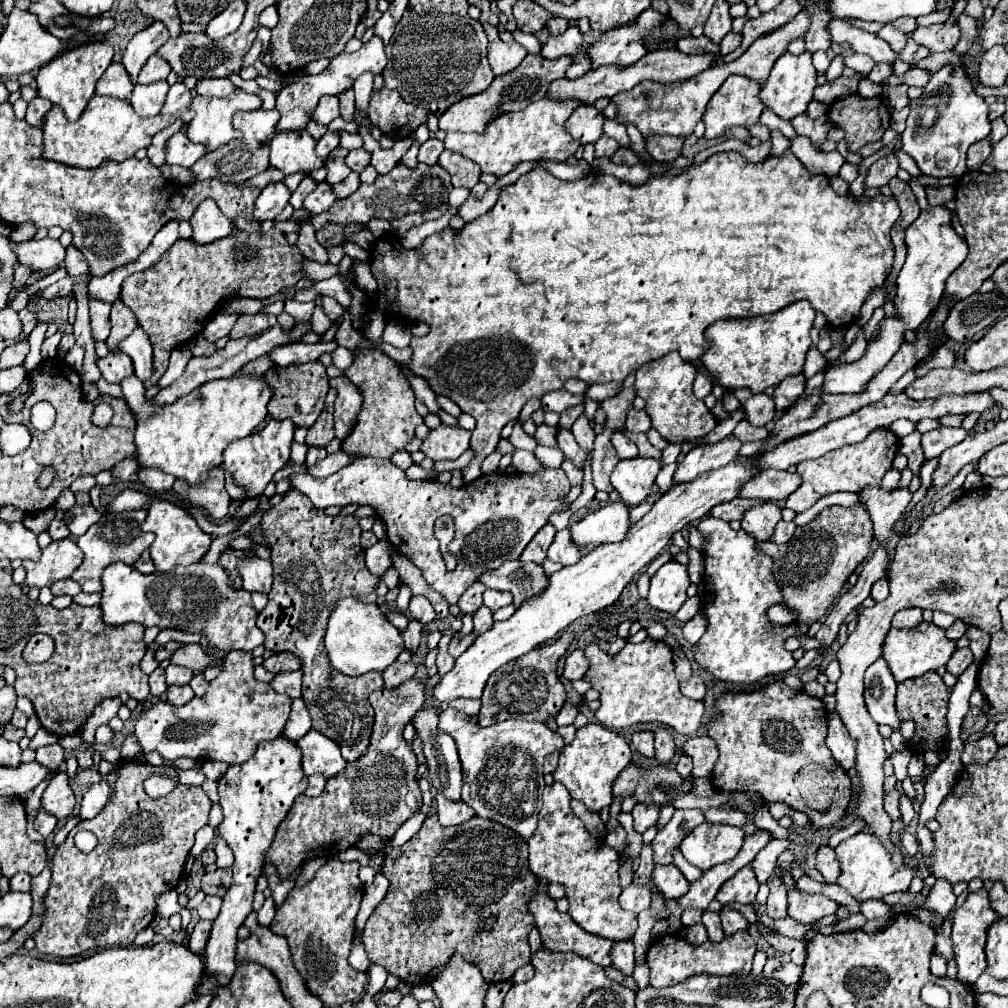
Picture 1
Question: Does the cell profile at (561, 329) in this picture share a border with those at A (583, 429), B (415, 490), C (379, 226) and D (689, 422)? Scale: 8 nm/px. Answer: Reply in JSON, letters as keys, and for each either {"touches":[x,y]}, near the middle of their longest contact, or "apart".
{"A":"apart","B":{"touches":[474,480]},"C":{"touches":[383,235]},"D":{"touches":[664,355]}}

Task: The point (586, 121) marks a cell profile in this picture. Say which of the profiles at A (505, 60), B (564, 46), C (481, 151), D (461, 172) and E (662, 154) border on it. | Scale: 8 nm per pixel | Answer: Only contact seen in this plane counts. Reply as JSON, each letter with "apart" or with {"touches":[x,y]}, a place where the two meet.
{"A":"apart","B":"apart","C":{"touches":[566,129]},"D":"apart","E":"apart"}

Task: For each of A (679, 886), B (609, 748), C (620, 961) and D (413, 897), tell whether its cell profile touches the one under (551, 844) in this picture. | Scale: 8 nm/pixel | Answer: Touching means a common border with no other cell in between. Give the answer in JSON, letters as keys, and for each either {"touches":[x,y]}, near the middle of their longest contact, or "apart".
{"A":"apart","B":{"touches":[564,787]},"C":{"touches":[622,939]},"D":{"touches":[527,862]}}

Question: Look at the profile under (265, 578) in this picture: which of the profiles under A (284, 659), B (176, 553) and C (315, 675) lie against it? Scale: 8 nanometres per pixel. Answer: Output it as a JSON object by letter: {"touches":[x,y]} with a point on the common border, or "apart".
{"A":"apart","B":"apart","C":{"touches":[272,576]}}

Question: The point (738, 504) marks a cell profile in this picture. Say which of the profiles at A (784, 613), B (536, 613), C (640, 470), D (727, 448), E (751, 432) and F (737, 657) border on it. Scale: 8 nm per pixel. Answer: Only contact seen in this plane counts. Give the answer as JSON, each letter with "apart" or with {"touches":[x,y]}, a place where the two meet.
{"A":"apart","B":{"touches":[722,503]},"C":"apart","D":"apart","E":"apart","F":{"touches":[718,518]}}

